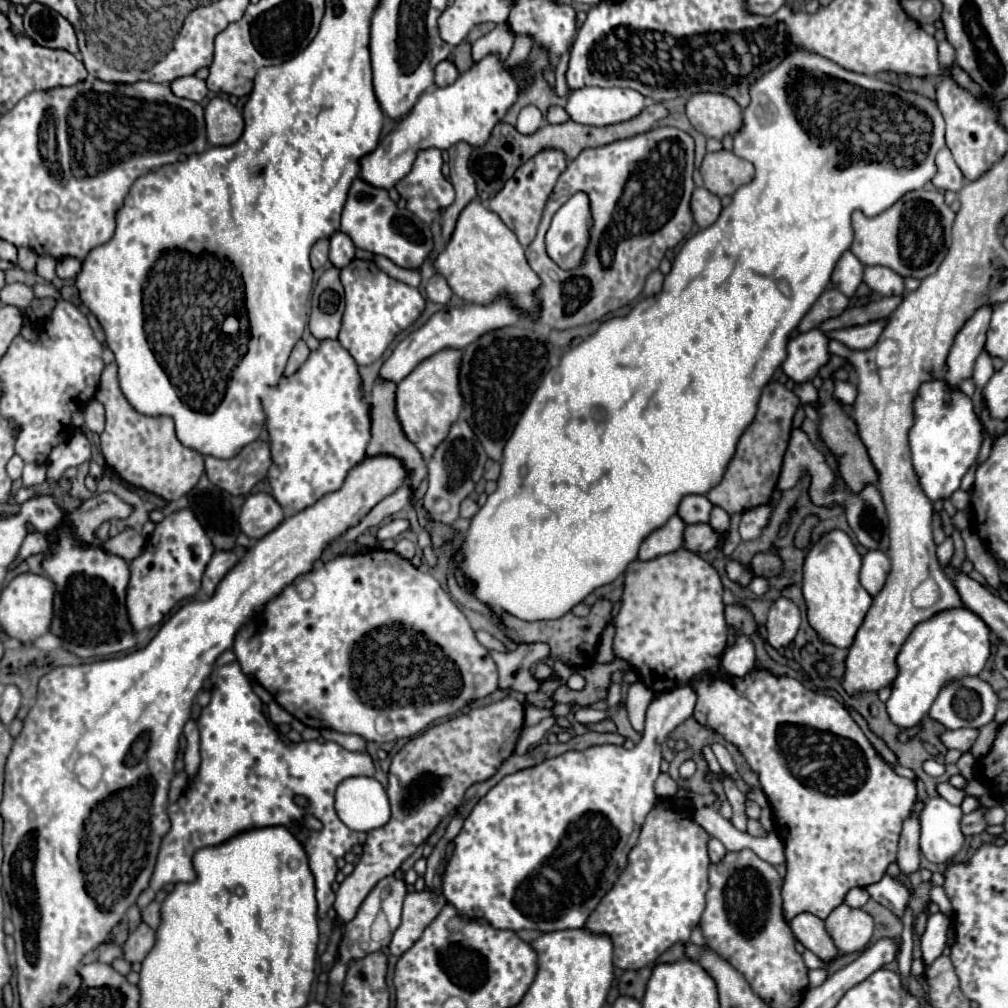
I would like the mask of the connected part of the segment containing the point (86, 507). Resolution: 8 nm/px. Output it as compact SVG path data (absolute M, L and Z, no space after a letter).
M101 493L91 499L85 499L81 507L69 515L69 521L77 537L85 543L93 541L97 527L111 519L125 519L133 513L133 505L121 501L113 493Z

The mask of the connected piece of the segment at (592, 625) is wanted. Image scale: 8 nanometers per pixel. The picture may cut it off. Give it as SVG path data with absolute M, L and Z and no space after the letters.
M601 599L591 607L591 615L587 619L575 617L573 613L563 615L557 621L517 621L517 617L509 617L509 613L501 611L501 619L507 627L507 637L511 637L517 643L535 643L535 641L545 641L551 645L551 657L561 657L567 665L589 665L589 661L593 661L593 651L597 645L597 639L601 635L601 631L605 629L605 625L611 619L611 603Z

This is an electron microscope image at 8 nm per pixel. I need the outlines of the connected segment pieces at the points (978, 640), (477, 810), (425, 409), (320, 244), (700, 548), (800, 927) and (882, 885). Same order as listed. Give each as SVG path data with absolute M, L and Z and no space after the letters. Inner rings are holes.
M953 607L919 623L897 657L899 673L893 681L893 693L887 701L887 713L891 721L899 727L915 727L921 717L925 717L937 693L949 683L949 679L979 675L991 655L991 639L993 631L977 613L967 607Z
M691 685L659 695L647 709L643 739L633 749L622 745L593 745L505 775L479 799L453 839L453 853L443 873L443 895L447 903L461 915L489 921L495 929L533 929L547 933L583 927L589 913L613 887L613 881L617 881L629 851L637 843L647 813L657 805L659 797L653 785L661 773L661 741L693 715L695 701L697 695Z
M441 349L435 355L423 359L397 385L397 417L405 429L405 435L417 445L423 459L429 459L435 453L437 445L447 437L449 427L459 419L463 409L463 395L459 389L461 359L461 349Z
M319 239L311 249L311 265L313 269L321 269L329 259L329 239Z
M695 523L695 525L687 525L685 529L685 549L695 551L695 553L707 553L713 547L717 547L719 539L727 539L727 531L725 533L717 533L713 531L713 527L709 523Z
M799 913L789 921L789 927L799 943L803 943L809 951L813 951L823 963L833 961L837 957L837 947L833 939L825 933L823 921L813 913Z
M885 875L877 885L865 887L865 891L871 895L871 899L885 905L887 909L891 909L899 917L903 915L903 911L905 911L905 907L909 903L909 891L905 889L905 885L895 881L889 875Z

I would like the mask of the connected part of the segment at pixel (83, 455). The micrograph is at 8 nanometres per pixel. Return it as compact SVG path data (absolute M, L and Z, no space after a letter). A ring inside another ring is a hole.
M75 433L69 441L57 445L49 457L47 465L47 479L49 481L59 481L63 471L67 467L79 467L81 463L91 459L91 445L83 433Z

